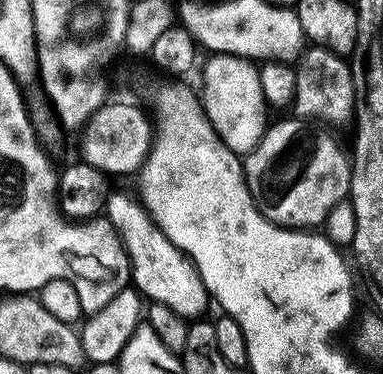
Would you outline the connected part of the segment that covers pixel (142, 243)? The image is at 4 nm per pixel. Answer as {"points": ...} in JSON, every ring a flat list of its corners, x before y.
{"points":[[111,194,106,201,104,215,118,228,118,234,126,244,126,251,130,254,133,286,150,303,168,305,168,309,176,309,176,313,180,313,188,321,205,316,202,314,206,311,208,296,200,273,194,268,190,258,155,225,141,202,131,195]]}

